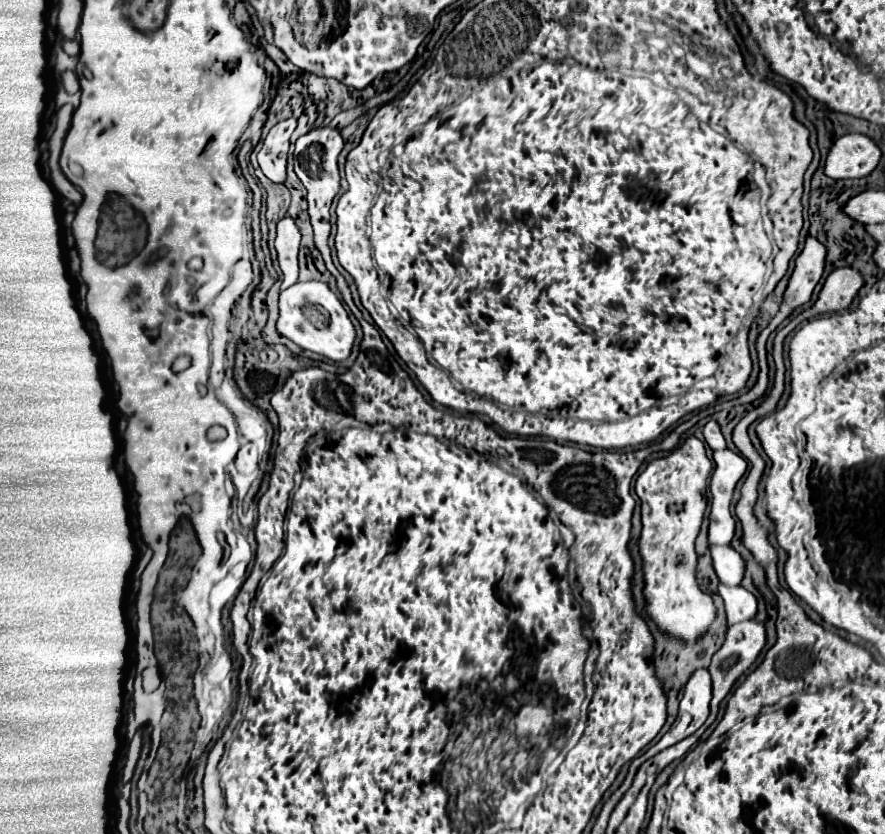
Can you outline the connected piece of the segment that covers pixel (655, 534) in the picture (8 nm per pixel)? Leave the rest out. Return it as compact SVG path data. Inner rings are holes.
M690 436L668 456L654 460L636 480L636 494L642 502L642 558L654 568L648 574L656 576L656 582L650 584L658 584L658 588L650 588L648 592L652 596L652 612L672 612L662 618L662 630L686 642L698 640L716 616L714 600L698 588L694 574L694 540L706 510L704 496L710 470L712 460L706 456L704 442Z

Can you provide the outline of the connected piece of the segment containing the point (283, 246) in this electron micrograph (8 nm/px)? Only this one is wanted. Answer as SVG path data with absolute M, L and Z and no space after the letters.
M282 218L278 222L278 236L276 236L276 252L280 270L284 274L282 290L292 286L298 280L298 246L300 246L300 232L292 218Z

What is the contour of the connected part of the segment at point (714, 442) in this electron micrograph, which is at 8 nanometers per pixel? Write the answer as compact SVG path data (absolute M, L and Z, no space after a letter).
M710 420L710 422L704 426L702 432L704 432L706 444L708 444L712 450L722 450L722 448L726 448L726 440L724 440L724 436L722 436L722 432L720 432L718 422Z

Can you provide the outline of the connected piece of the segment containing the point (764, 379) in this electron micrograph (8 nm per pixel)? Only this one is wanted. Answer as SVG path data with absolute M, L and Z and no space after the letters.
M808 236L806 238L806 244L804 244L804 250L800 252L800 256L796 258L796 266L794 266L794 272L792 272L792 278L788 280L788 288L786 288L786 292L784 292L784 300L782 300L782 304L780 304L780 310L778 310L778 314L772 318L772 322L758 334L758 338L756 338L756 350L758 350L758 364L760 364L760 372L758 372L758 380L756 380L756 386L752 388L752 390L748 390L746 394L742 394L738 400L734 400L734 404L750 404L750 402L754 402L754 400L758 400L762 394L764 394L764 390L768 388L768 364L766 364L766 348L764 348L764 344L766 344L766 340L768 340L768 336L770 336L770 332L774 332L780 324L782 324L782 320L786 320L794 310L796 310L796 296L802 296L802 302L798 304L798 308L800 306L804 306L808 300L810 300L810 296L812 296L812 290L816 288L816 284L818 284L818 280L822 278L822 272L824 272L824 260L826 260L826 248L816 240L816 238L812 238L812 236Z

